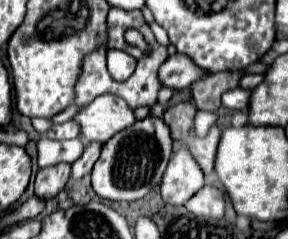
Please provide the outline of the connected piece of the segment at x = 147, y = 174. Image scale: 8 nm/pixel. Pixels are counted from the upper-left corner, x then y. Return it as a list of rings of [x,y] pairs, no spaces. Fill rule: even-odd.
[[[148,116],[134,122],[126,130],[114,134],[102,148],[102,154],[92,170],[92,188],[106,200],[140,200],[160,184],[172,154],[172,138],[168,126],[158,116]]]

